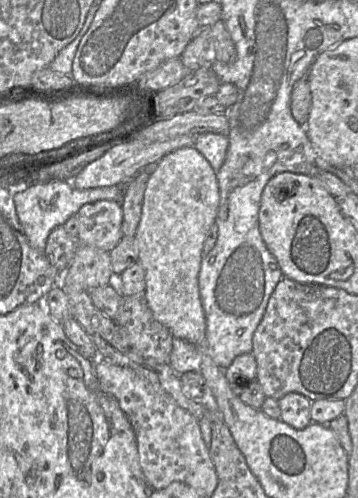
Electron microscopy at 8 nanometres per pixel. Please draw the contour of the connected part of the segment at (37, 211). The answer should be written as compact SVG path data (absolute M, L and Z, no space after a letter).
M50 180L36 182L25 190L18 190L13 194L13 200L18 219L29 244L37 250L44 251L50 233L75 215L83 205L100 200L121 202L123 192L124 185L77 189L71 181Z

